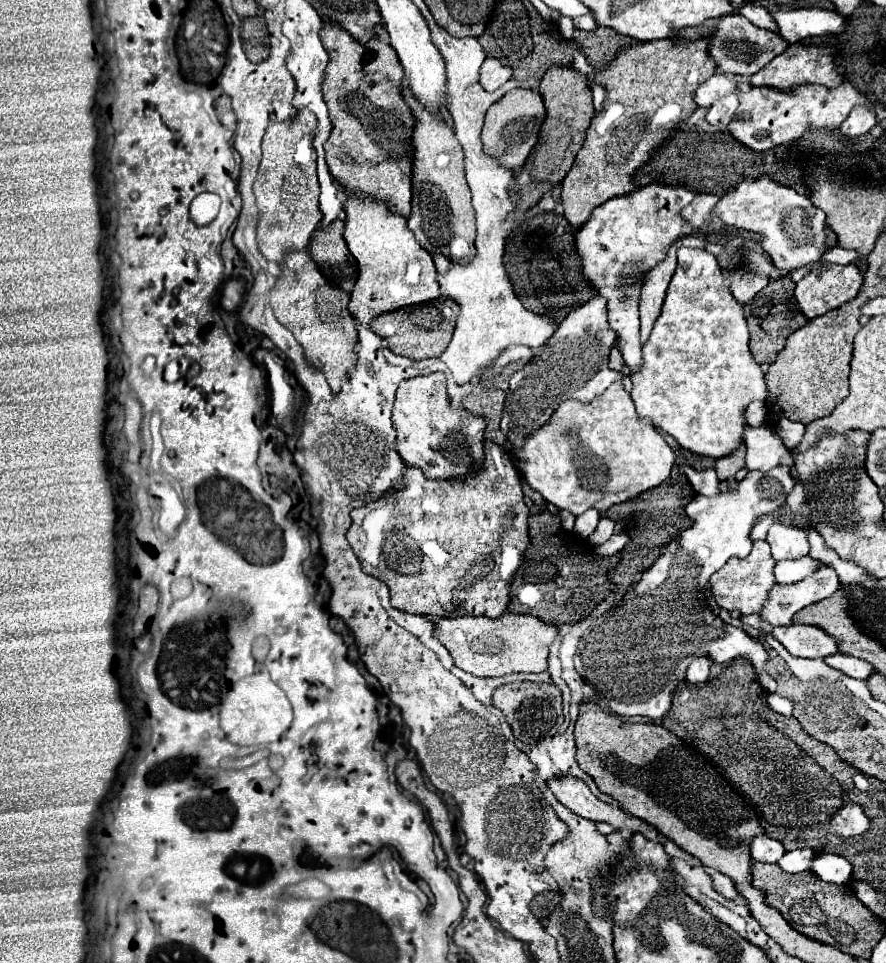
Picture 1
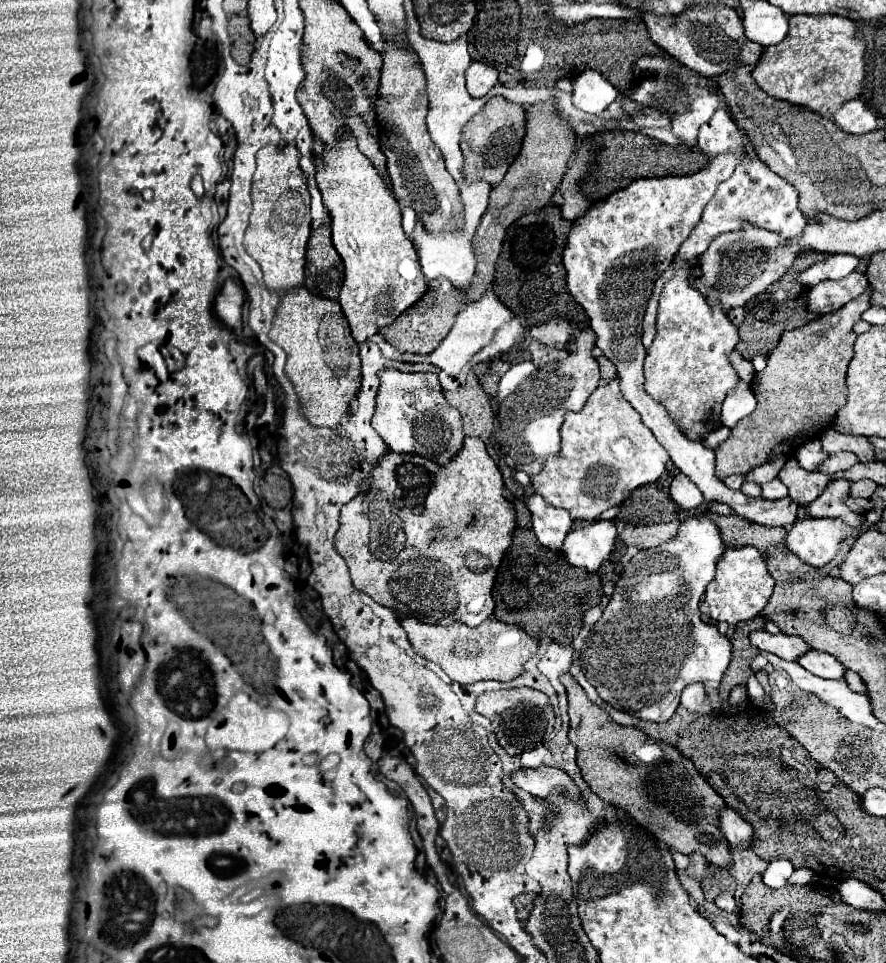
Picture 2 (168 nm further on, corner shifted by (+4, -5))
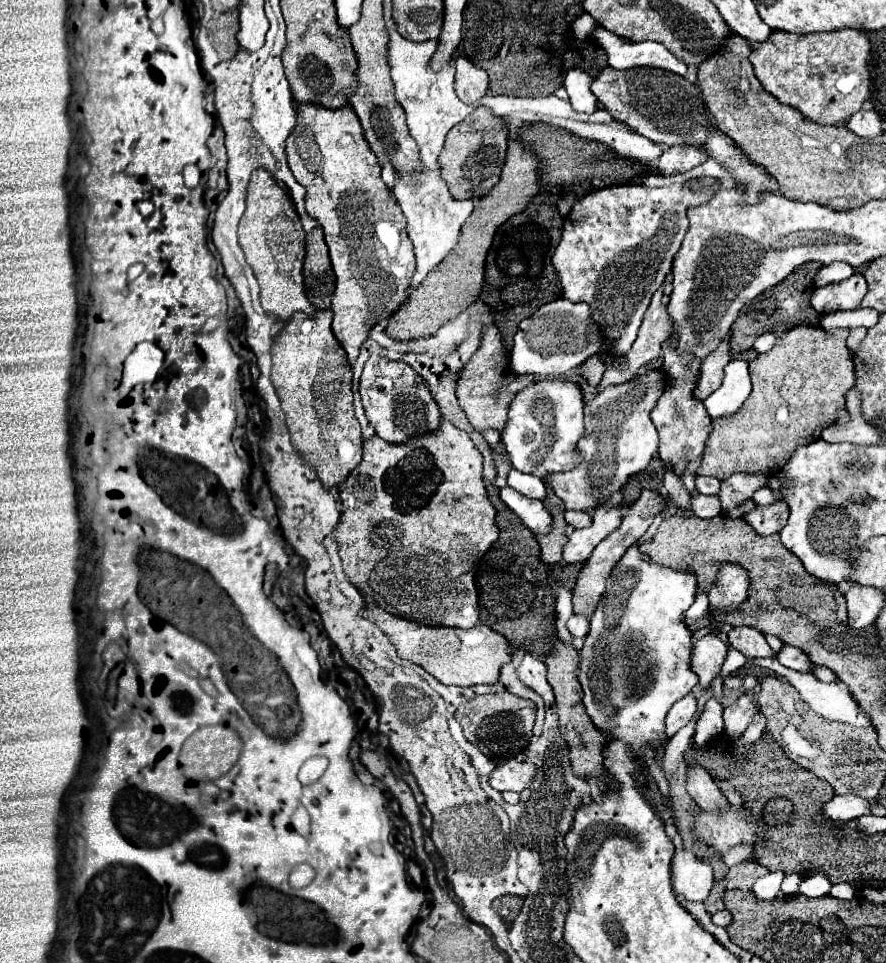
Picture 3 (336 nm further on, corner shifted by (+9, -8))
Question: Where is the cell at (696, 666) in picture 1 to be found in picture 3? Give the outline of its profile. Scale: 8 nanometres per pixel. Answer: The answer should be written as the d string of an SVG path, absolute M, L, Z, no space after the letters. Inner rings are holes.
M689 693L689 695L685 695L683 699L679 699L671 709L669 709L669 713L667 713L667 729L665 729L665 733L671 737L671 735L675 735L681 727L685 727L687 725L687 721L695 715L695 711L697 711L697 699Z

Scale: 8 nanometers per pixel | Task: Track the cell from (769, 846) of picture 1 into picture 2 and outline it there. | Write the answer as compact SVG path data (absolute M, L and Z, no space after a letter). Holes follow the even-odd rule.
M726 806L718 812L718 822L720 822L720 830L724 834L724 838L730 842L730 844L744 844L746 848L750 848L750 842L752 842L752 826L742 820L742 816Z

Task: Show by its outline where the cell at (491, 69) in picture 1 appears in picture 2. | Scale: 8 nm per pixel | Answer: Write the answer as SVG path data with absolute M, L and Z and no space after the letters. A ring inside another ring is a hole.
M472 62L466 70L466 88L470 96L486 96L498 82L498 72L482 62Z

